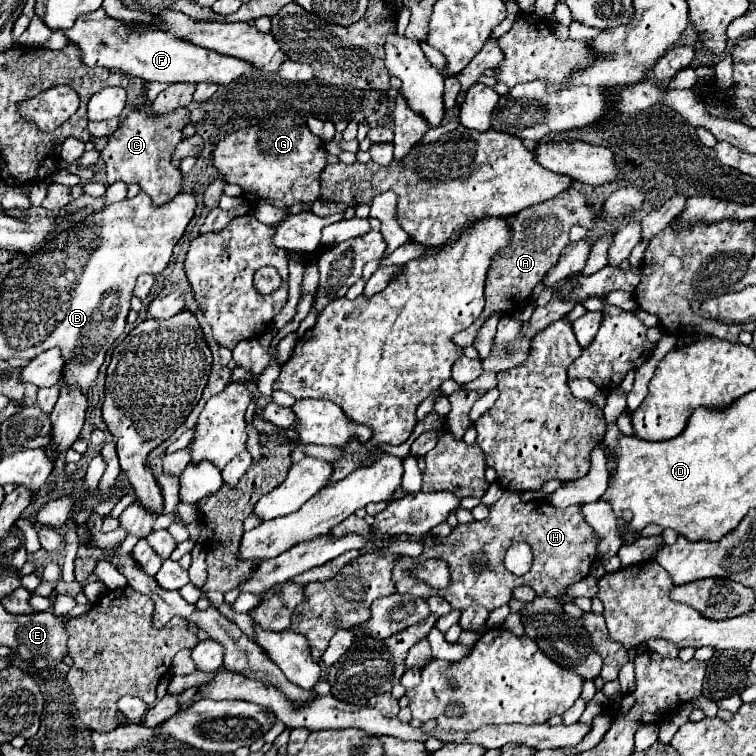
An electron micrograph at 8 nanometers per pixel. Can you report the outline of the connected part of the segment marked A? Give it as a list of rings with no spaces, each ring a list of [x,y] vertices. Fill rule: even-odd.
[[[576,189],[564,191],[544,203],[526,207],[518,215],[508,217],[508,225],[512,227],[512,239],[502,251],[498,251],[498,255],[494,255],[494,261],[490,265],[488,279],[486,279],[486,307],[482,315],[466,331],[460,331],[458,335],[452,337],[454,343],[458,347],[472,345],[476,331],[492,315],[492,311],[514,311],[516,313],[520,307],[524,307],[536,283],[540,283],[544,275],[558,263],[562,249],[568,245],[570,227],[580,225],[586,229],[594,229],[598,219],[600,219],[598,211],[592,205],[588,205],[584,195]]]

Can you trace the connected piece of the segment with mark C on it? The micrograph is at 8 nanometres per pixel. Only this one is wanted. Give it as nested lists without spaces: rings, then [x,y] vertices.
[[[178,107],[164,115],[154,115],[144,109],[130,111],[114,135],[108,137],[106,147],[102,149],[102,161],[106,165],[108,183],[124,181],[138,183],[144,193],[148,193],[154,205],[164,205],[180,193],[182,171],[172,163],[172,151],[182,141],[182,129],[188,125],[188,107]]]

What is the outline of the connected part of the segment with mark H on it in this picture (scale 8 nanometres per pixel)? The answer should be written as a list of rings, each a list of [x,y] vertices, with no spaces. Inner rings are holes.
[[[504,491],[504,495],[490,507],[490,517],[484,521],[474,521],[468,525],[458,525],[450,537],[428,537],[424,541],[422,559],[442,559],[450,567],[450,585],[440,595],[462,611],[468,605],[484,605],[494,611],[506,605],[512,597],[512,589],[520,585],[530,585],[538,595],[562,599],[566,589],[584,577],[588,577],[590,567],[598,559],[598,535],[584,521],[580,505],[576,509],[556,509],[546,501],[522,501],[518,493]],[[516,541],[524,541],[532,547],[534,565],[524,577],[508,577],[504,567],[504,553]]]

